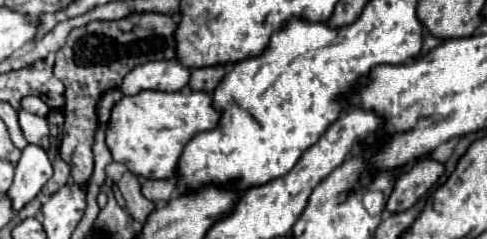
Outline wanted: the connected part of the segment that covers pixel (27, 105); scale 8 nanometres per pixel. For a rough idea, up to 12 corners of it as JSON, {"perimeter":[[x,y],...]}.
{"perimeter":[[24,96],[22,108],[48,116],[50,108],[38,96]]}

